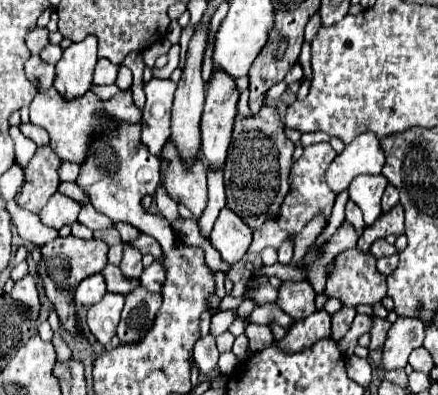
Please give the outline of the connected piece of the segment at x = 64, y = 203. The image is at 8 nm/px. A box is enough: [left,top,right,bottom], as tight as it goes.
[39,192,81,230]

